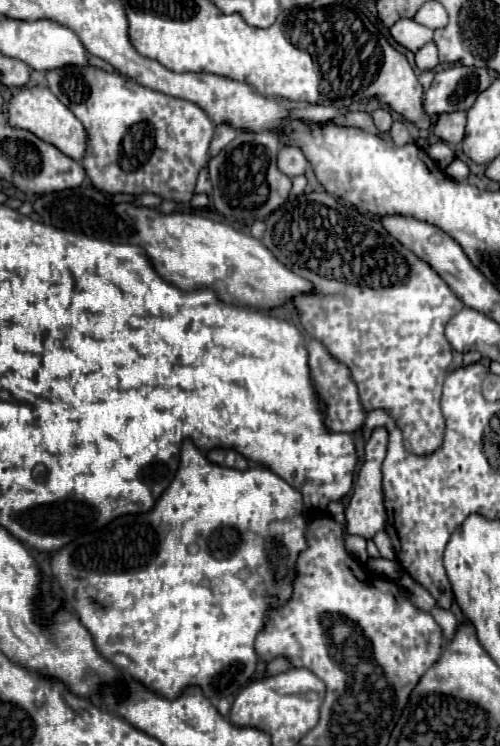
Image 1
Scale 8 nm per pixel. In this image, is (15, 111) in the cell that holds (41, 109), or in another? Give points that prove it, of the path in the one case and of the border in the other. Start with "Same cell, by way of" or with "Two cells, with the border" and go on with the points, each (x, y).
Same cell, by way of (16, 105)

